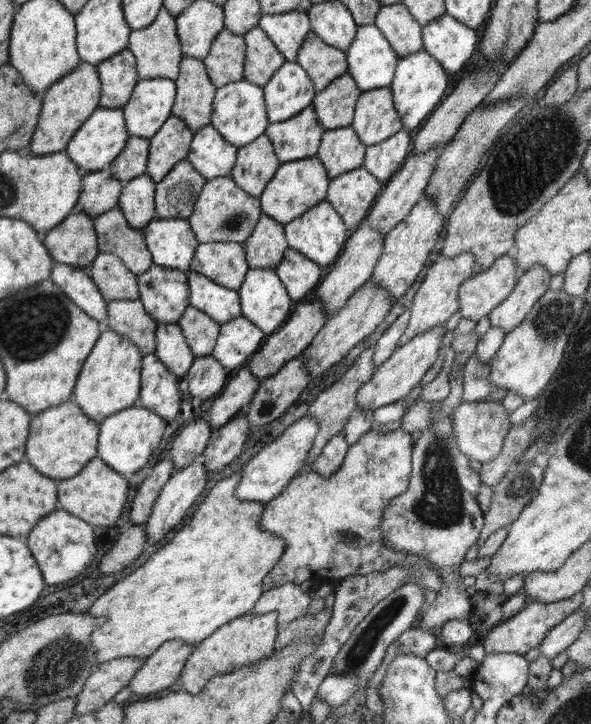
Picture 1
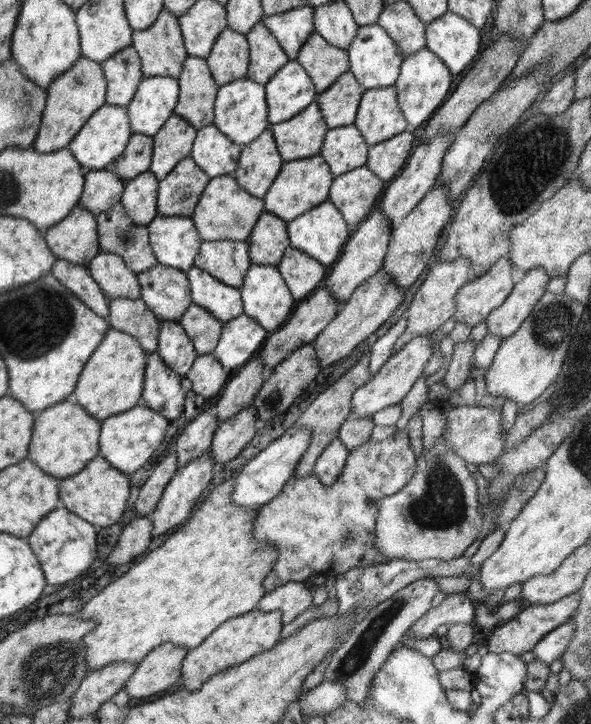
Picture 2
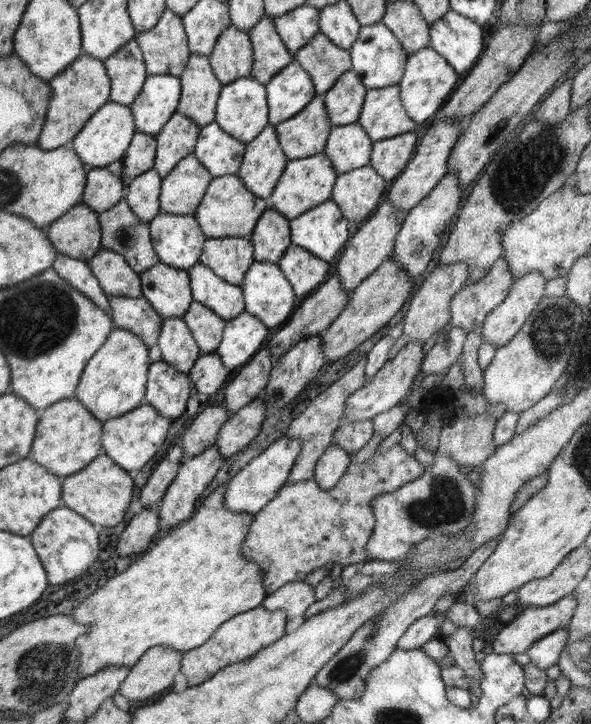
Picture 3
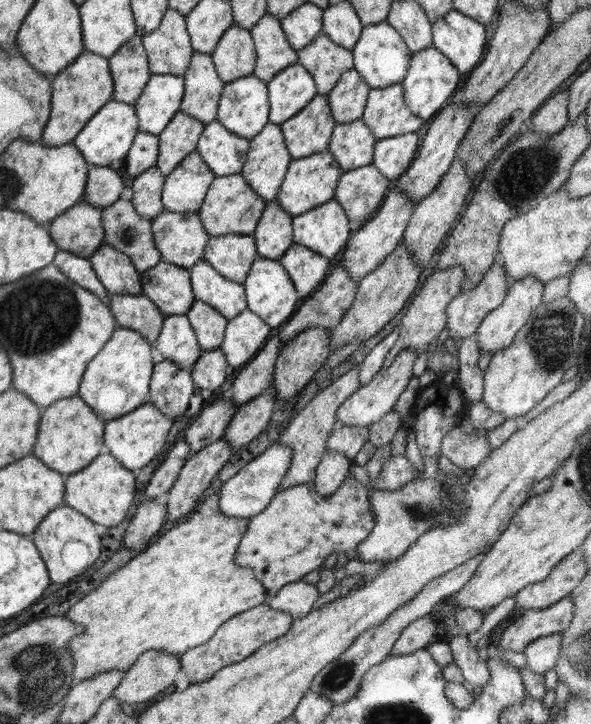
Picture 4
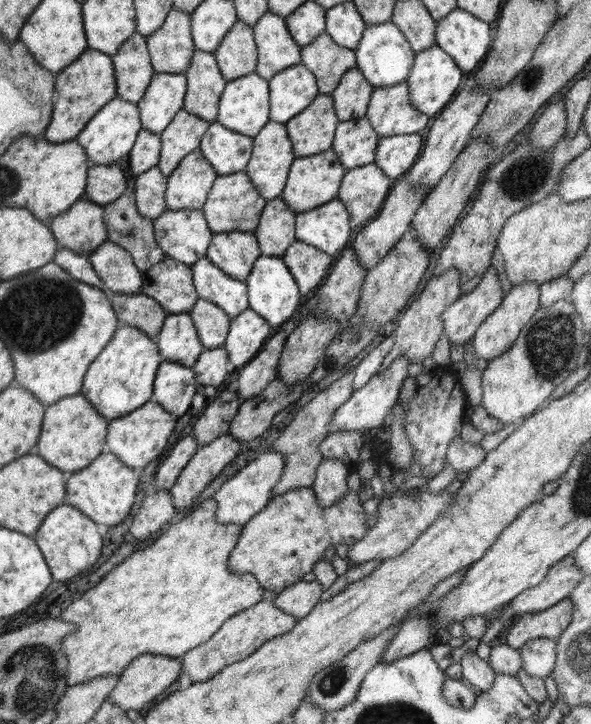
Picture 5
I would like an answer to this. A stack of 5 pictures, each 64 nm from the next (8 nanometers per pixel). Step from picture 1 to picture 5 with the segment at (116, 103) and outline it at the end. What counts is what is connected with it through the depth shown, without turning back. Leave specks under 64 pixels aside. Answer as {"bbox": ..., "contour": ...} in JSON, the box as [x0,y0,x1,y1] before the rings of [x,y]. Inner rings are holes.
{"bbox":[112,30,154,104],"contour":[[[137,30],[122,44],[118,53],[112,55],[117,96],[136,104],[154,76],[146,37]]]}

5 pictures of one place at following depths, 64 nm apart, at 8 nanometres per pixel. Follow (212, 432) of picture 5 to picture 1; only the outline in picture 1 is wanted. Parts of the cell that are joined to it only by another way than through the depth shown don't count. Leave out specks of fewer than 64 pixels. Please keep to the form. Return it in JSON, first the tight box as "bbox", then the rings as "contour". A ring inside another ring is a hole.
{"bbox":[170,417,212,470],"contour":[[[200,417],[187,425],[172,442],[170,461],[174,462],[176,470],[186,468],[197,457],[203,455],[208,444],[212,428],[206,419]]]}

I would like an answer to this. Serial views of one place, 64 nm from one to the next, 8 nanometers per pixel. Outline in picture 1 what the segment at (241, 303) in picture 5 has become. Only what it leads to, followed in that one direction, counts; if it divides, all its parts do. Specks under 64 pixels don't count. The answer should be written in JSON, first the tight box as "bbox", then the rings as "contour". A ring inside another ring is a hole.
{"bbox":[187,270,241,325],"contour":[[[194,270],[187,272],[187,286],[189,287],[189,304],[205,312],[220,325],[241,316],[238,291],[224,288]]]}

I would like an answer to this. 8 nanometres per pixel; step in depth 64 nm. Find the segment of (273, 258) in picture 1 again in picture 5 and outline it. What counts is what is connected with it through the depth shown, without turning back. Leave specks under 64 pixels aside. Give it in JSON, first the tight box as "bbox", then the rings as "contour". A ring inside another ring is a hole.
{"bbox":[253,197,296,258],"contour":[[[280,197],[266,202],[258,226],[253,230],[262,255],[281,258],[290,244],[296,241],[295,214]]]}

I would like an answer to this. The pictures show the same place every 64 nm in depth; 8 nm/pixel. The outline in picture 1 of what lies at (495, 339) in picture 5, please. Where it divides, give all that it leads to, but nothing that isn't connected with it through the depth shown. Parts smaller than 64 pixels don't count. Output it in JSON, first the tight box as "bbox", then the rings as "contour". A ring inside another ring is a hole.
{"bbox":[490,265,551,334],"contour":[[[540,265],[526,269],[517,280],[513,291],[490,311],[492,328],[501,328],[505,334],[518,326],[536,301],[549,289],[551,274]]]}

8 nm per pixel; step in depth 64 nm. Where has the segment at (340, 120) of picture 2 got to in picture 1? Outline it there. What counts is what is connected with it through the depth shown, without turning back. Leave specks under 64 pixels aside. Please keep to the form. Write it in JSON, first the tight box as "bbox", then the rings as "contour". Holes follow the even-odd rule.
{"bbox":[312,72,362,130],"contour":[[[347,72],[315,93],[312,105],[322,128],[332,130],[351,126],[356,101],[362,93]]]}

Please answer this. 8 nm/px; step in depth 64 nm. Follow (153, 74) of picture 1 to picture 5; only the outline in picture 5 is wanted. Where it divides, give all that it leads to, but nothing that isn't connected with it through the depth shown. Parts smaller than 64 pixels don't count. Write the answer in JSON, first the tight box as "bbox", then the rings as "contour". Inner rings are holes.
{"bbox":[146,9,193,74],"contour":[[[172,9],[162,27],[146,37],[154,72],[185,74],[193,58],[192,16]]]}

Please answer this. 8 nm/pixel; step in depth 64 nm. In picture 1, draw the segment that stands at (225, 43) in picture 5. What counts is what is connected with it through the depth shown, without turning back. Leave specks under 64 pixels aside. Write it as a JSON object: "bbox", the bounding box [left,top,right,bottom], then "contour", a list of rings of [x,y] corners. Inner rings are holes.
{"bbox":[202,29,246,88],"contour":[[[222,29],[217,35],[202,61],[211,83],[220,88],[243,79],[246,42],[242,35],[228,29]]]}

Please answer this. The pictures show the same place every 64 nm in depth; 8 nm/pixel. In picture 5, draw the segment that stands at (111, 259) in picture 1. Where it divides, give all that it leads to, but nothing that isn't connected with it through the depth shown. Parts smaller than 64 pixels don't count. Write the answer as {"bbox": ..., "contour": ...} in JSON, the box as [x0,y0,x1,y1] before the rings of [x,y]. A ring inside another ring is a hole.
{"bbox":[89,241,144,293],"contour":[[[104,241],[89,260],[109,293],[141,293],[144,274],[136,268],[130,253],[119,244]]]}

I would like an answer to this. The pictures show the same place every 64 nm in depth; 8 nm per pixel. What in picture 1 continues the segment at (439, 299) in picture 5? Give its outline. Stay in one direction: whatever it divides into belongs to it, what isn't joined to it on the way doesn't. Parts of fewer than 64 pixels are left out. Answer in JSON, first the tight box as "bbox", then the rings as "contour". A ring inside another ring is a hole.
{"bbox":[398,254,475,347],"contour":[[[460,254],[456,258],[438,256],[436,262],[427,268],[427,273],[421,286],[418,287],[413,298],[408,326],[398,341],[398,347],[412,340],[414,336],[430,330],[433,326],[446,321],[459,311],[459,286],[474,274],[475,262],[472,254]]]}

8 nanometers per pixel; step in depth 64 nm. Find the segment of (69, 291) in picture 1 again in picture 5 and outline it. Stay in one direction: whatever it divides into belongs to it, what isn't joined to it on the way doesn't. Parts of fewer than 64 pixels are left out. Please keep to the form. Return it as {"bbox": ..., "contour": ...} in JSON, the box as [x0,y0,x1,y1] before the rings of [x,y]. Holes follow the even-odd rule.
{"bbox":[53,247,106,290],"contour":[[[60,247],[60,250],[54,256],[53,262],[61,266],[72,278],[85,282],[90,286],[95,286],[100,290],[106,289],[88,257]]]}

